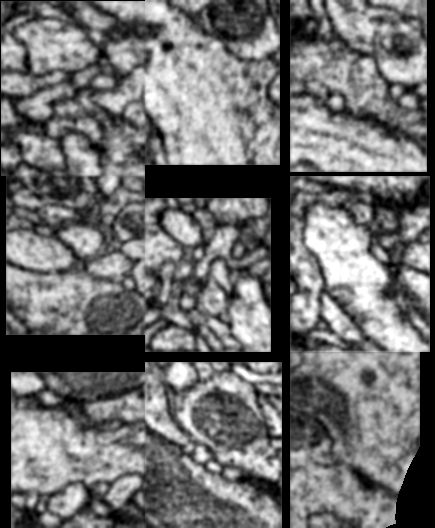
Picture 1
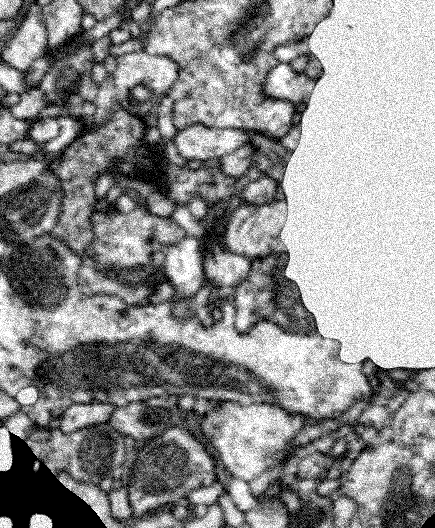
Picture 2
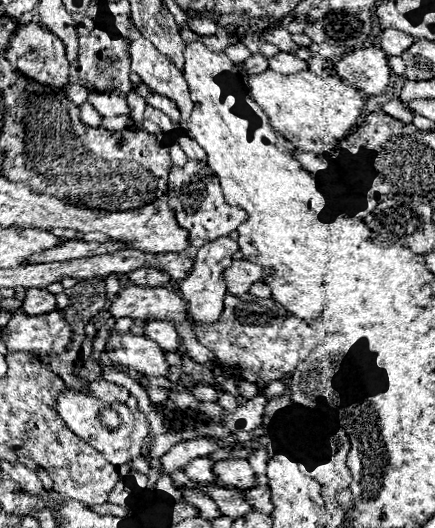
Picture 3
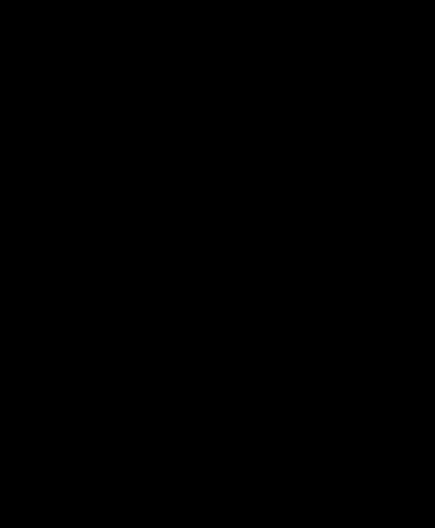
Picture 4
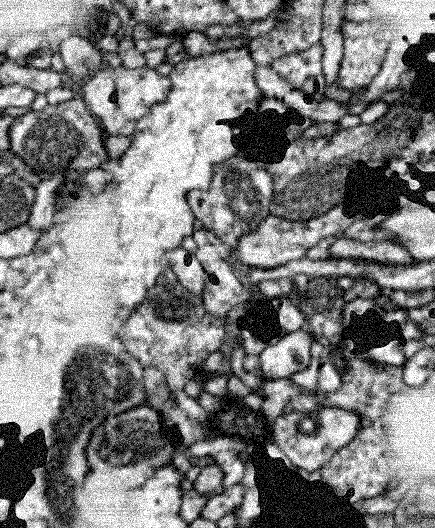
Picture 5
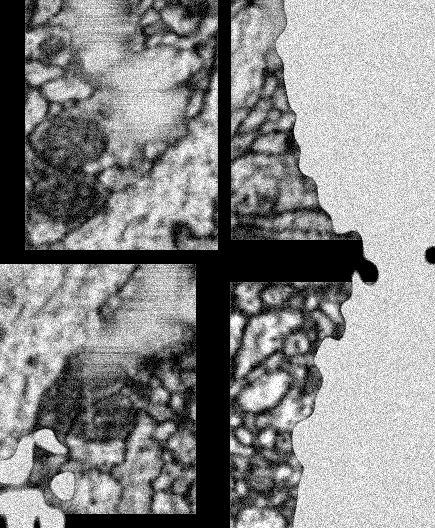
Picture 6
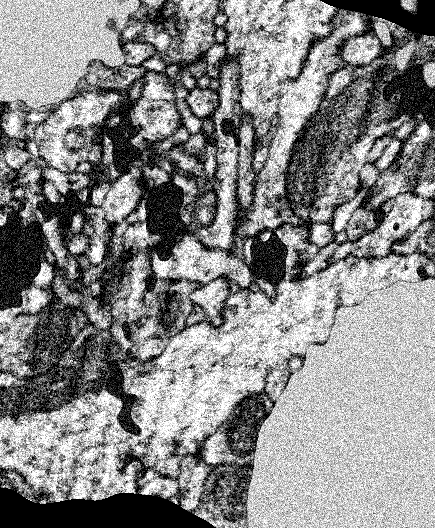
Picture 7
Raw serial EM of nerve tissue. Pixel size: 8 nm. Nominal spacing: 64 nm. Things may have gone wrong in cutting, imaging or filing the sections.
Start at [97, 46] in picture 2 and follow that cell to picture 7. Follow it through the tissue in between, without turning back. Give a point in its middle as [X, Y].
[14, 156]

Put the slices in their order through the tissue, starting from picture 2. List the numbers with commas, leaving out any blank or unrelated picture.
2, 5, 3, 7, 6, 1

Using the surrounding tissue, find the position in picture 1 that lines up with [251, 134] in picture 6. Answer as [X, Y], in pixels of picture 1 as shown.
[341, 339]

